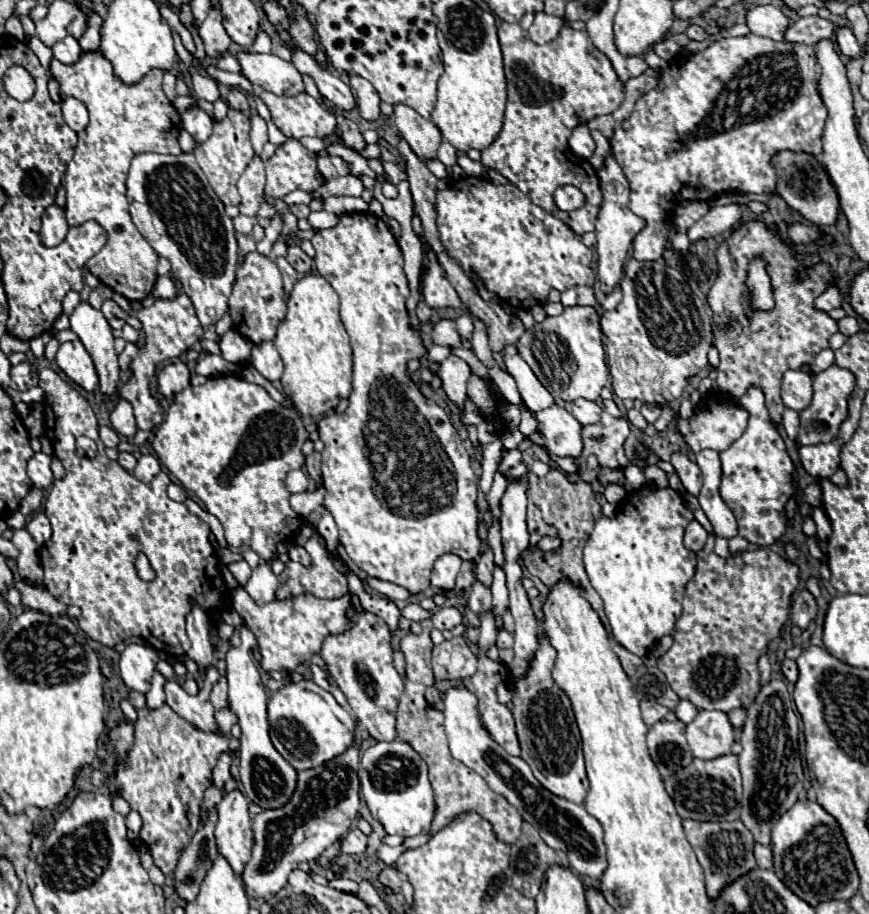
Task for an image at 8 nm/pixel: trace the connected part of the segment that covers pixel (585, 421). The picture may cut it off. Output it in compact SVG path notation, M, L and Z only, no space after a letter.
M576 399L572 403L572 415L580 421L580 425L590 425L590 423L598 423L600 419L600 405L588 399Z

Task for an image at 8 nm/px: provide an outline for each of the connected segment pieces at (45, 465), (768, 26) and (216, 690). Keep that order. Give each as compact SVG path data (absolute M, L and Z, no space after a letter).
M34 453L32 459L28 461L28 477L32 479L34 487L46 489L52 485L54 475L50 471L50 457L46 453Z
M758 5L746 13L748 29L758 37L768 37L774 41L784 41L784 31L788 29L788 19L784 13L772 5Z
M220 677L220 681L212 687L210 701L212 701L214 709L226 709L228 707L228 687L226 687L226 679L224 677Z

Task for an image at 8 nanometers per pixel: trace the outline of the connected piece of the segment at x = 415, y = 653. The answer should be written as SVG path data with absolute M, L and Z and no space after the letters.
M429 620L422 621L422 632L418 635L411 632L405 635L400 641L400 650L406 655L406 689L404 695L398 701L398 711L396 711L396 733L398 739L410 743L420 757L428 763L430 769L430 783L434 787L434 795L436 795L436 817L430 825L430 829L422 835L416 837L406 837L402 841L402 845L398 847L388 847L388 845L380 845L378 847L378 859L384 861L386 865L394 865L396 859L402 855L402 851L414 849L424 845L430 835L442 831L446 825L450 825L454 819L458 819L458 815L462 813L478 813L482 819L486 819L492 825L492 831L496 835L498 841L512 845L518 841L520 837L520 827L522 827L522 817L520 813L498 793L494 793L488 783L472 769L468 769L464 763L460 763L458 759L454 759L450 755L448 749L448 739L444 729L444 713L434 709L426 697L424 691L428 685L434 685L434 675L432 675L431 653L434 644L431 640L430 633L433 630L433 623Z

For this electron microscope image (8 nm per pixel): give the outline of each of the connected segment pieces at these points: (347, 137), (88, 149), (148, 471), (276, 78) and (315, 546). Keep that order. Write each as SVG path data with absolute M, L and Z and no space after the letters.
M342 119L342 121L338 123L338 127L340 127L340 131L342 131L344 145L354 147L354 149L358 149L358 151L364 149L366 141L362 139L362 135L360 135L360 131L358 131L358 127L356 127L354 121L350 121L350 119Z
M100 51L82 53L82 57L74 65L64 65L52 57L48 75L60 83L60 95L76 97L78 101L82 101L86 105L86 109L90 113L90 123L86 125L84 131L78 133L76 153L74 153L72 161L68 163L66 175L62 179L62 185L66 187L66 207L64 209L66 209L68 225L78 225L88 219L94 219L106 229L108 243L86 265L88 265L90 273L94 277L98 277L104 285L108 285L112 291L124 295L130 301L142 301L154 287L158 255L132 223L132 217L128 213L128 201L126 201L126 175L128 175L132 157L138 153L156 151L156 153L178 155L182 151L178 145L178 133L180 133L180 125L182 125L180 113L174 109L174 105L162 91L162 71L148 71L138 83L128 85L128 83L122 83L114 75L114 67L110 67L110 61Z
M142 455L138 459L138 465L134 469L134 477L140 479L142 483L150 483L158 473L162 471L160 461L154 455Z
M238 51L236 59L240 63L240 73L252 85L258 85L274 95L286 95L286 97L304 91L304 83L298 69L272 53Z
M316 535L308 541L308 553L312 563L308 567L289 560L284 571L278 575L280 587L276 599L292 599L298 595L314 595L320 599L338 599L348 595L346 577L326 557Z

